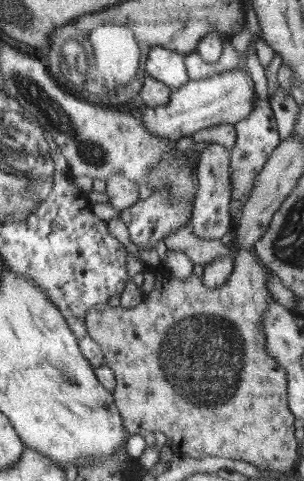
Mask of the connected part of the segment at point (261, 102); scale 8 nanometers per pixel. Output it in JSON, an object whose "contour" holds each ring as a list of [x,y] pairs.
{"contour":[[[251,42],[247,46],[251,54],[247,55],[246,68],[251,75],[253,83],[255,83],[255,93],[253,110],[244,121],[235,124],[237,141],[233,147],[232,156],[232,179],[233,179],[233,201],[232,216],[233,220],[240,218],[243,213],[244,204],[248,198],[252,196],[253,190],[256,188],[257,176],[263,170],[268,158],[272,156],[279,144],[279,132],[277,132],[277,122],[275,122],[274,112],[270,105],[270,95],[268,92],[268,82],[265,76],[265,68],[260,64],[255,46],[255,42]]]}

